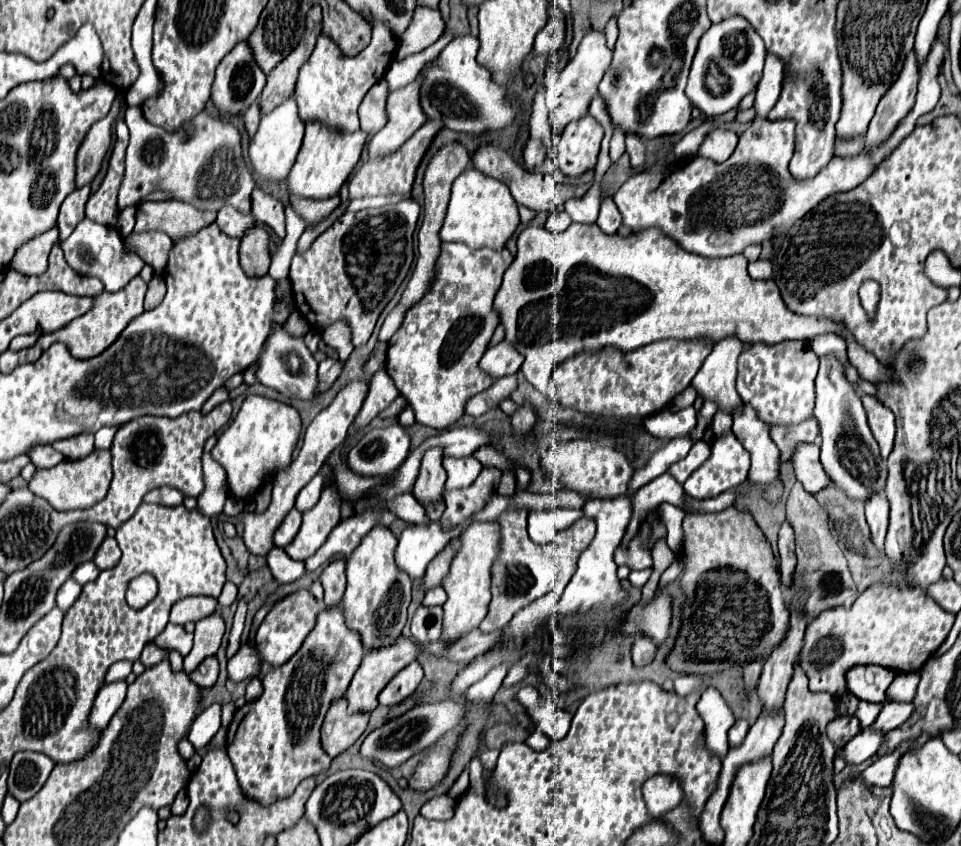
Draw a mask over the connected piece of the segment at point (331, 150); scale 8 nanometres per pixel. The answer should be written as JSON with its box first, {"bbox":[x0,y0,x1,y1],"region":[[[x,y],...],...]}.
{"bbox":[288,124,368,200],"region":[[[306,124],[306,134],[300,154],[296,158],[294,168],[288,174],[288,190],[302,198],[314,198],[314,200],[338,194],[340,186],[346,182],[352,168],[360,160],[366,138],[368,134],[362,130],[352,132],[348,136],[332,136],[332,132],[324,128],[324,124]]]}

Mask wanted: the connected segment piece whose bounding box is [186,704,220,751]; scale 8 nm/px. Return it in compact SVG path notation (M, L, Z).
M212 704L192 722L186 738L198 751L214 738L218 728L220 728L220 704Z

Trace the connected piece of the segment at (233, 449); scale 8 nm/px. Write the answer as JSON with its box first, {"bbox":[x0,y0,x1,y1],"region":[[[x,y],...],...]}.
{"bbox":[212,396,300,500],"region":[[[248,396],[238,416],[222,430],[218,444],[212,450],[212,458],[226,470],[230,496],[236,500],[248,500],[262,486],[264,478],[274,470],[284,470],[290,464],[292,450],[300,434],[300,416],[288,404],[264,396]]]}

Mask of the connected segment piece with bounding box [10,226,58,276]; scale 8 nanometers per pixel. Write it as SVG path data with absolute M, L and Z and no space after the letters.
M52 226L48 232L34 236L24 246L20 246L10 262L12 270L18 270L24 276L42 274L48 268L48 254L58 242L58 228Z

